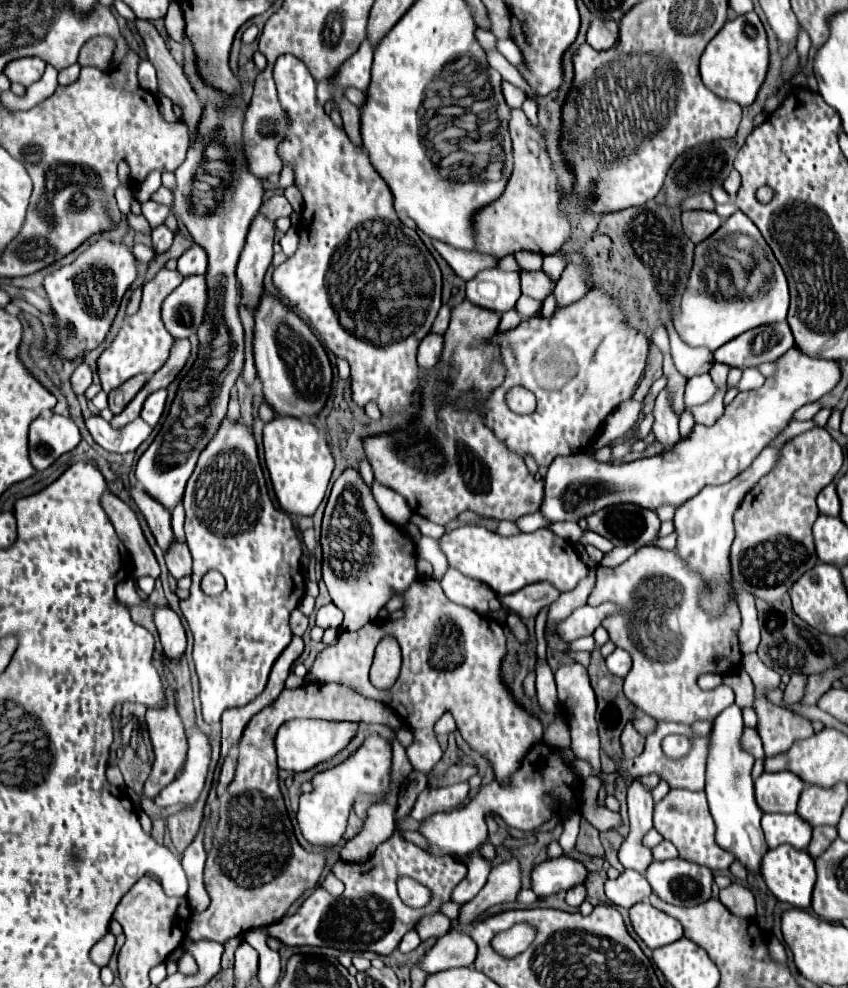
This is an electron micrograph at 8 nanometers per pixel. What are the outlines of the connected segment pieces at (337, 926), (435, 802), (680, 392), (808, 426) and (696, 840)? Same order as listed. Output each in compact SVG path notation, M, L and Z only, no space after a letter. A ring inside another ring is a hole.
M398 827L395 828L394 834L386 842L382 842L376 848L372 858L366 860L364 864L358 864L358 862L352 864L352 862L338 860L338 862L332 864L330 870L332 870L332 874L338 880L344 882L344 886L346 886L344 894L336 900L322 886L318 886L302 902L302 906L298 908L296 914L284 916L280 922L276 922L276 924L266 928L266 934L270 938L276 938L276 940L280 940L286 946L304 946L304 944L308 944L308 946L330 946L330 948L338 948L338 950L344 950L344 952L366 952L366 950L372 950L372 952L378 952L378 954L392 954L392 950L396 950L396 946L400 944L402 936L416 926L416 920L420 920L426 914L436 914L440 910L440 906L450 900L450 894L456 888L456 884L460 880L464 880L464 876L466 876L466 866L460 860L454 860L450 856L430 856L426 850L422 850L416 844L412 844L410 840L402 838ZM398 876L410 876L410 878L418 880L420 884L424 884L430 890L430 894L432 894L430 902L424 908L410 908L410 906L406 906L400 900L398 892L396 892L396 878Z
M458 782L458 784L446 786L446 788L426 788L418 796L410 816L414 820L422 822L422 820L426 820L428 816L432 816L436 812L452 810L452 808L460 806L468 798L468 790L470 790L468 782Z
M658 344L658 346L666 352L666 368L664 368L664 374L668 376L668 388L670 388L670 396L672 396L672 406L674 406L676 414L682 414L684 412L682 398L684 398L686 378L678 370L674 370L674 366L670 364L670 360L668 360L668 344Z
M792 420L792 422L788 424L788 428L786 428L776 440L770 442L770 446L774 446L774 444L782 446L788 438L792 440L794 436L798 436L798 434L802 434L802 432L806 432L806 430L812 430L812 428L816 428L816 422L812 422L812 420L808 420L808 422L796 422L796 420Z
M672 788L664 796L664 800L660 800L654 806L654 828L678 848L682 860L696 862L700 866L708 866L710 870L718 870L718 872L728 870L730 864L734 862L734 854L716 844L716 836L714 836L716 826L710 816L704 792L690 792L690 790Z

